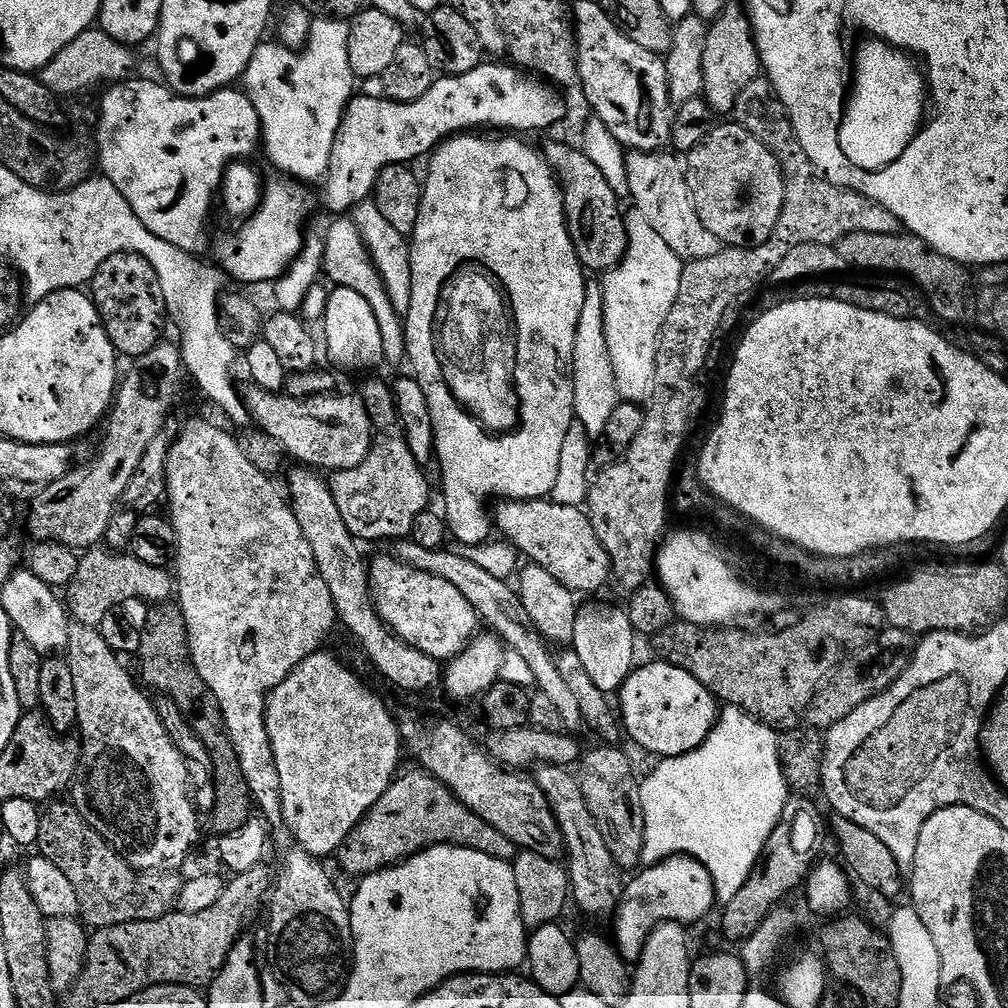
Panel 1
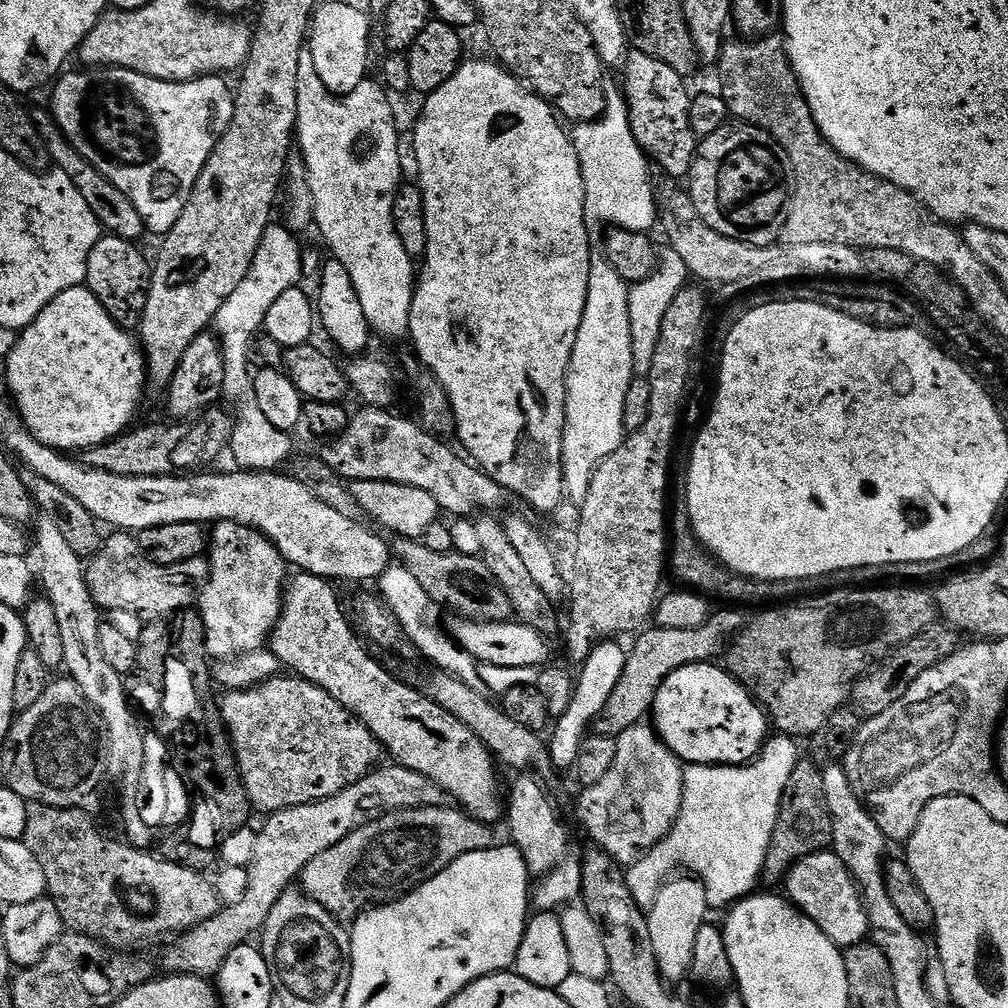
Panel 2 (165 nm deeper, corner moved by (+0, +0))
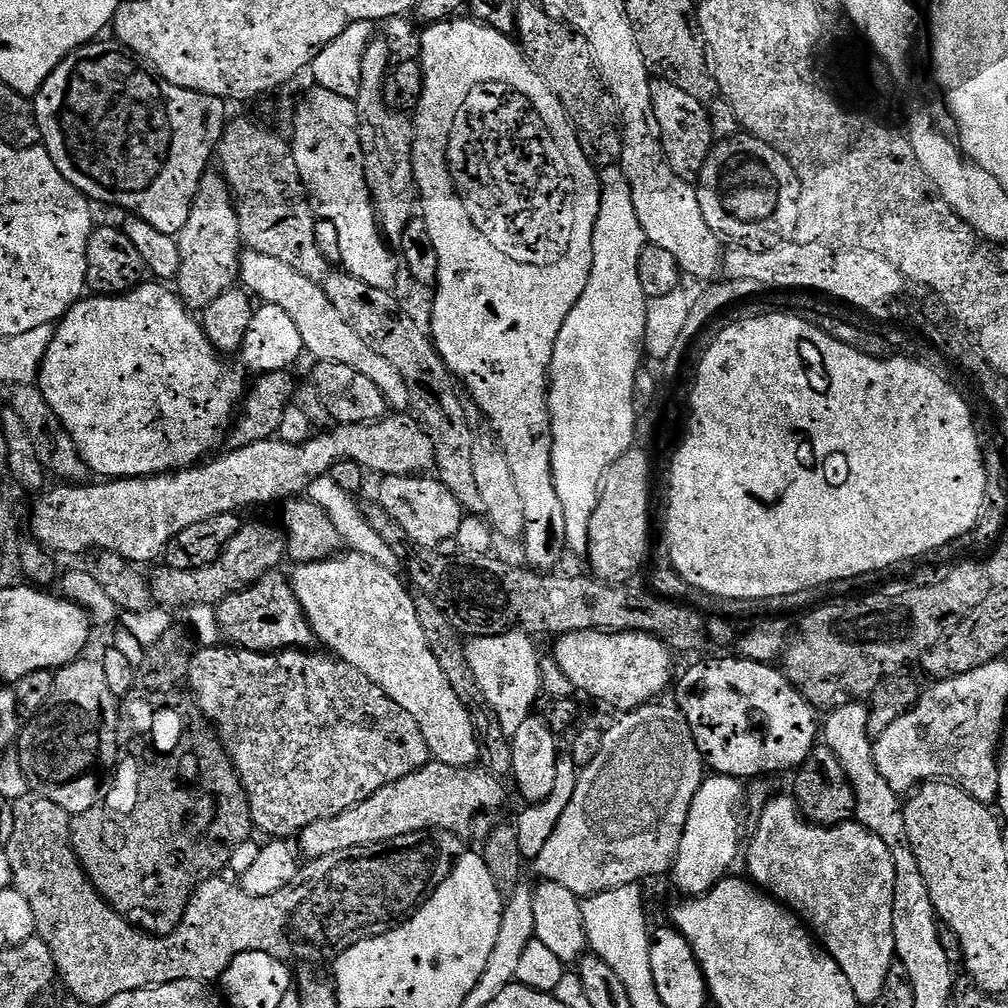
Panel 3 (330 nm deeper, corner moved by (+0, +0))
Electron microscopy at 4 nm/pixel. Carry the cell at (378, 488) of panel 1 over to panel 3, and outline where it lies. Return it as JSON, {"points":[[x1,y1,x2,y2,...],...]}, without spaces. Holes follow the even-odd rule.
{"points":[[423,475,414,476,385,476,379,481,380,507,410,534,410,538,423,548,435,548,437,542,445,538,454,538,458,534,458,526,466,519,464,507,446,490,446,486,436,478,425,478],[432,479,432,480,428,480]]}

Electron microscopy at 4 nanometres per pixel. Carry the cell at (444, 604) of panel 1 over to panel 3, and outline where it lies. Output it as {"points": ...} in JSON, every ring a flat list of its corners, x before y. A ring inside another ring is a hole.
{"points":[[567,632,555,641,554,655,577,693,585,692,621,713,653,703,673,683,674,653,651,632]]}

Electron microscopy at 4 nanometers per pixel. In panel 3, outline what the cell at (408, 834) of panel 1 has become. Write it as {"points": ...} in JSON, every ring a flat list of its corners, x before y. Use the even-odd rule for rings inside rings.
{"points":[[29,794,14,801,14,834,11,836,10,842,6,845,6,851,10,858,13,885,16,891,22,894,22,898,26,898,26,902,30,902,30,910,34,910,36,935,39,936,42,942,46,942,46,946,50,946,50,954,56,963,56,971,59,979,62,981,62,984,64,980,65,986,68,987,68,991,66,991,67,995,73,1000,79,1000,84,1006,89,1006,89,1004,103,1006,106,1002,110,1002,110,998,118,998,118,994,126,994,134,990,162,986,170,982,178,982,179,980,219,981,224,971,230,966,231,960,237,958,238,954,244,954,246,951,261,951,263,954,273,955,274,958,285,962,291,961,290,958,292,955,298,956,302,962,316,962,319,961,319,956,330,955,329,957,331,957,333,954,346,951,350,946,357,944,359,940,368,940,371,936,380,936,383,932,388,932,391,928,395,928,397,924,404,923,416,909,421,908,423,904,425,904,434,894,434,890,451,874,453,864,455,864,461,856,465,855,466,844,465,841,461,840,459,836,454,835,452,832,438,830,437,828,427,828,425,832,402,834,398,838,390,838,386,842,374,842,366,846,354,846,350,850,338,850,338,854,326,854,317,860,307,861,307,863,297,871,296,877,282,890,278,890,278,894,266,894,265,896,251,896,250,894,246,894,243,888,237,886,233,881,232,885,228,880,220,880,224,878,213,878,202,882,196,887,196,892,192,896,192,901,188,904,188,909,182,918,182,922,169,936,150,936,147,932,140,931,135,924,130,924,127,920,122,919,121,916,101,898,98,894,98,890,88,881,88,875,82,870,82,866,78,862,78,858,72,849,72,843,70,842,70,817,68,812,62,810,62,806,50,802,50,798]]}

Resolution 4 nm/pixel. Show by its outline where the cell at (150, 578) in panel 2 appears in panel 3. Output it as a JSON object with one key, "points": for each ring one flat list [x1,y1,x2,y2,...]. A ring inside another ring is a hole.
{"points":[[248,524,241,527,234,538,206,566,198,570,174,570,160,566,153,576,150,576,152,599,157,605,165,604,168,608,180,608,183,604,209,604,215,606,225,600,230,594,246,590,252,584,257,584,268,572,275,572,286,560,286,537,279,527,271,528,268,524]]}

